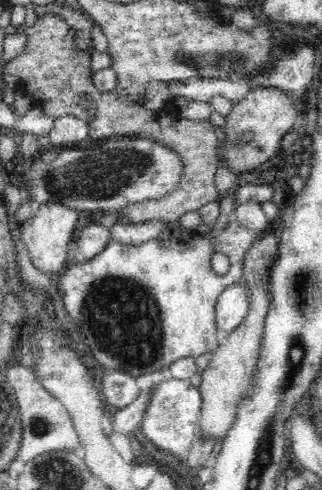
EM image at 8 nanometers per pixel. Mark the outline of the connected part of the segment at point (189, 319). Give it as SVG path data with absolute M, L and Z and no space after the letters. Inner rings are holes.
M237 219L219 232L215 240L203 238L195 230L189 230L179 222L167 223L157 238L141 244L124 245L111 239L103 252L83 263L71 261L58 276L59 294L65 310L85 336L85 344L93 350L97 362L105 372L122 371L139 376L163 371L181 358L194 359L219 346L216 335L215 303L227 288L240 282L244 254L255 238L253 231L244 227ZM221 252L229 256L229 272L219 276L213 272L209 258Z

